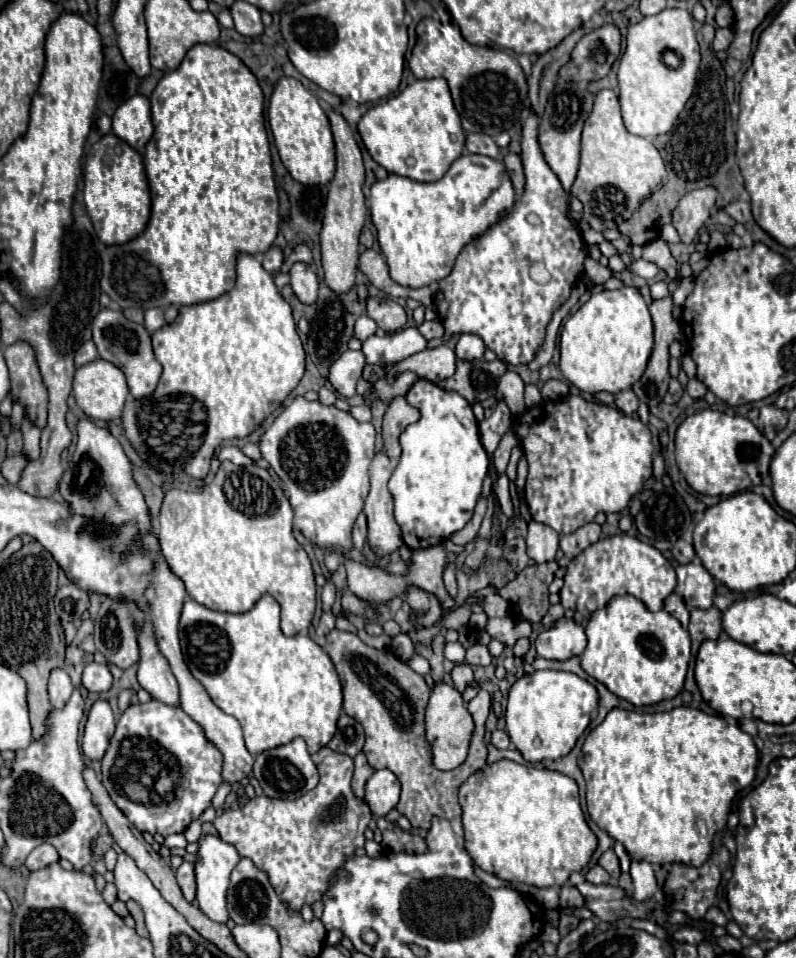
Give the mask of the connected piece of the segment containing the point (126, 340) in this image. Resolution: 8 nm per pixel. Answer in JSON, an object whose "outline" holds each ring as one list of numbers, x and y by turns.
{"outline":[[104,308,92,320,92,340,94,340,96,348,98,348,100,358,108,360,110,364,114,364,116,368,120,368,124,372,124,376,128,380,130,394,136,400,140,400,144,396,150,396,156,390,158,378,162,374,162,366,154,358,150,334,142,324,130,322,128,318,124,318,124,314,120,310]]}

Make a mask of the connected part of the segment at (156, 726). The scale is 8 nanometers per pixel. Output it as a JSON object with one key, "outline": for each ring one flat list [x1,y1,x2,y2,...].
{"outline":[[158,700,128,706,102,758,102,784,114,804,140,832,162,836,184,832,212,804,222,782,220,772,222,754,206,738,204,728,180,706,160,704]]}

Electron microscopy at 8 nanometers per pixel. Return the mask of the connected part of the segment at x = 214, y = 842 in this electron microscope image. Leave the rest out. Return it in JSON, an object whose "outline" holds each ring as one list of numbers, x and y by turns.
{"outline":[[208,834,198,848,198,860,196,860,196,884,198,884,198,892,196,892,196,902,200,906,200,910,212,918,214,922,228,922,228,910,226,910,226,890,228,890,228,880,230,880,230,872,234,870,234,866,238,864,240,856,236,852,234,846,222,842,218,836]]}

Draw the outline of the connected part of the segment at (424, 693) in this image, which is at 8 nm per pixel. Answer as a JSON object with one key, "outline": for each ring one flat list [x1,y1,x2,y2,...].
{"outline":[[332,630,326,636,326,652,334,662,342,682,344,712,358,720,366,732,364,754,368,758,368,764,374,770,392,770,402,782,402,796,396,810,404,814,416,830,428,830,432,816,442,816,448,820,460,816,460,784,470,774,486,766,484,726,474,732,472,748,466,762,452,772,440,772,432,764,430,742,426,740,424,730,424,710,430,696,426,680,416,674,406,662,398,660,390,650,370,648,352,632]]}

